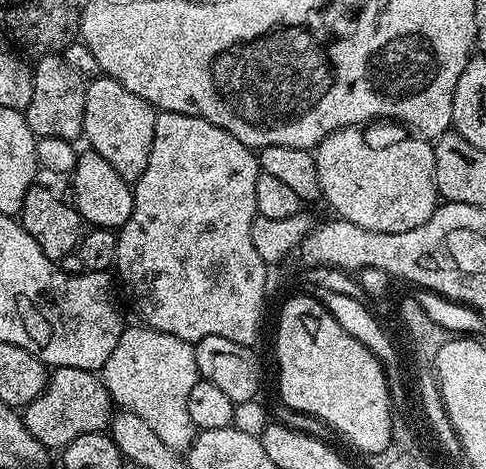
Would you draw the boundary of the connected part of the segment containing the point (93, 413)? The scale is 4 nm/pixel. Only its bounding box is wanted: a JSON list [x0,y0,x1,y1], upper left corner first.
[21,368,113,450]

